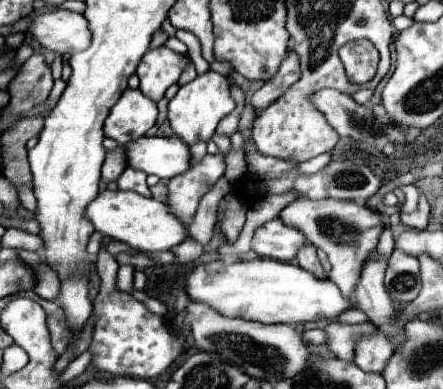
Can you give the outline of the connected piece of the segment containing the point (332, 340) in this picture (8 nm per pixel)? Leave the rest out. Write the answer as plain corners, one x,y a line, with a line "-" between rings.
328,323
324,327
326,333
326,345
328,349
344,361
352,361
354,359
354,345
358,335
362,335
364,331
372,331
372,323
362,323
362,325
340,325
340,323

